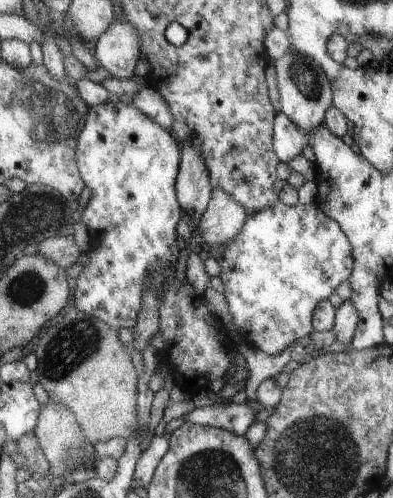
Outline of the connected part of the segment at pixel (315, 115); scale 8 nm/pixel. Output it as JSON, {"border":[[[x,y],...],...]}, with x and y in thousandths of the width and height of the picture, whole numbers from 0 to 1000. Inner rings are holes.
{"border":[[[738,92],[718,112],[695,118],[695,131],[700,133],[715,227],[725,229],[774,267],[802,259],[802,253],[824,249],[832,219],[845,211],[847,189],[842,167],[817,133],[768,114],[763,106],[756,108],[748,98],[738,98]]]}

